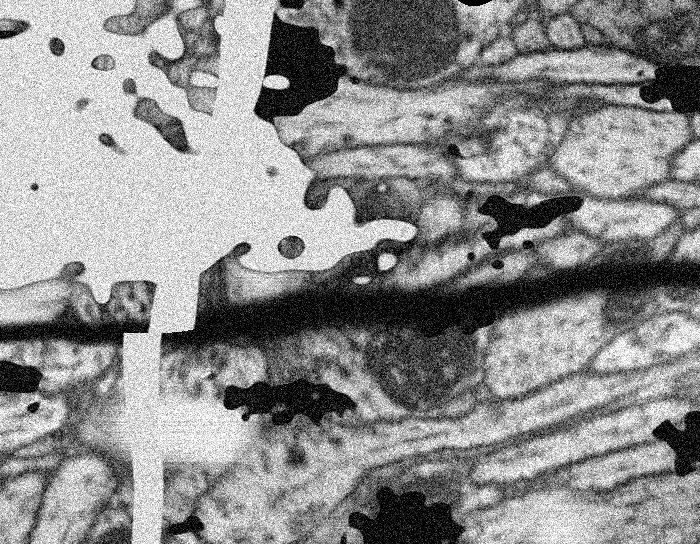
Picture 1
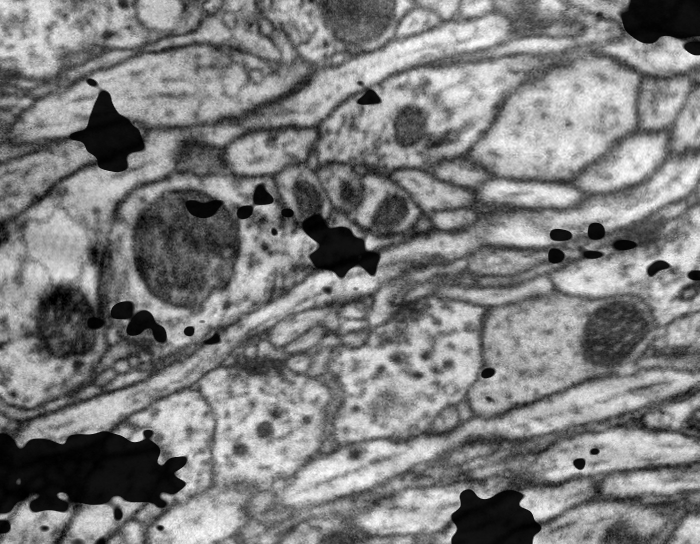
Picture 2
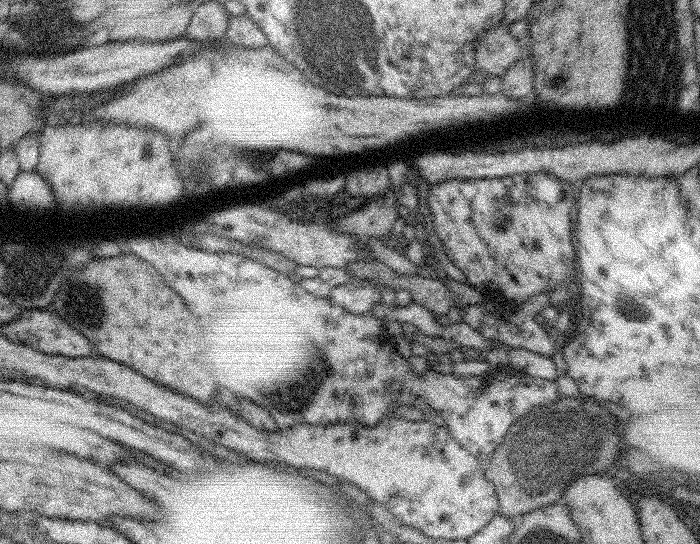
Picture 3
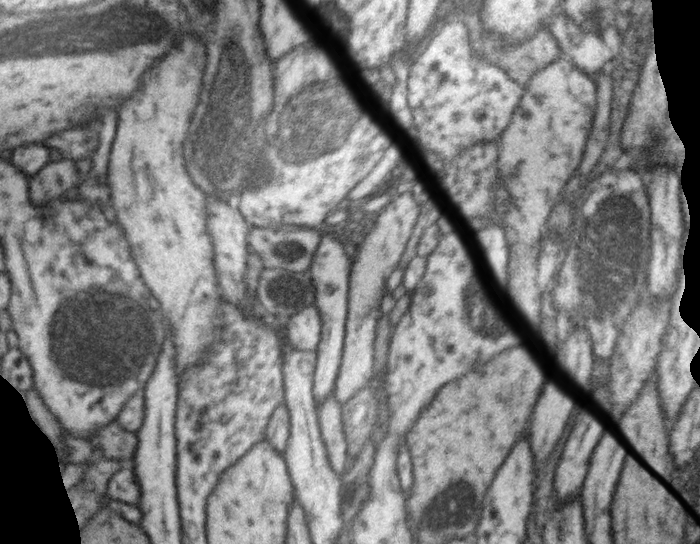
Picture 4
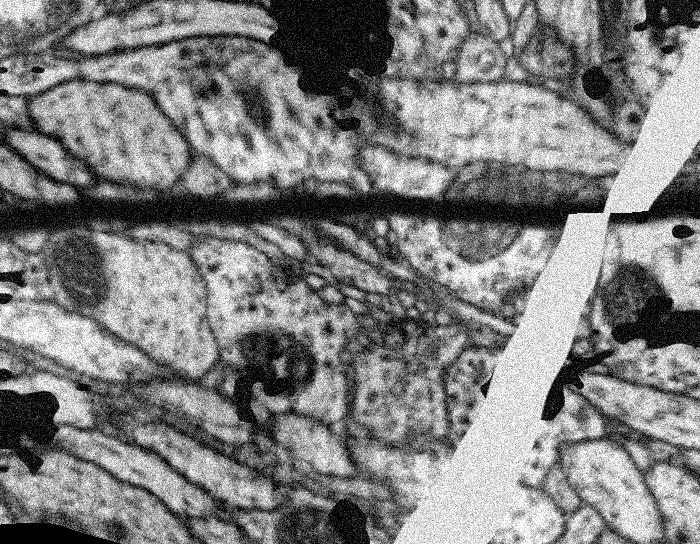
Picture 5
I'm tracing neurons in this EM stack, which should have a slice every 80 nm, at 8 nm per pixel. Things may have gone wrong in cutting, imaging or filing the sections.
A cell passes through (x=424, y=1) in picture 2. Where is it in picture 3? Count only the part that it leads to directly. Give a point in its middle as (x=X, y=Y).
(x=210, y=19)

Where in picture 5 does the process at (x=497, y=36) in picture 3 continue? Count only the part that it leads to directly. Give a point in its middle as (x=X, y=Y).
(x=488, y=2)

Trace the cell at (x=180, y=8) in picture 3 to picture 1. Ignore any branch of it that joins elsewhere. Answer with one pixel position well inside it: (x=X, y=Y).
(x=563, y=32)

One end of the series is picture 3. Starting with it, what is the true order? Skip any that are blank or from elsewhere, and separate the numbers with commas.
3, 1, 4, 5, 2

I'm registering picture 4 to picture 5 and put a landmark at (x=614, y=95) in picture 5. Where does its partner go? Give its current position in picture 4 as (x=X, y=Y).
(x=129, y=23)

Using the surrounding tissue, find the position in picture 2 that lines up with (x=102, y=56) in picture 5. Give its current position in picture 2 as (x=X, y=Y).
(x=561, y=40)

